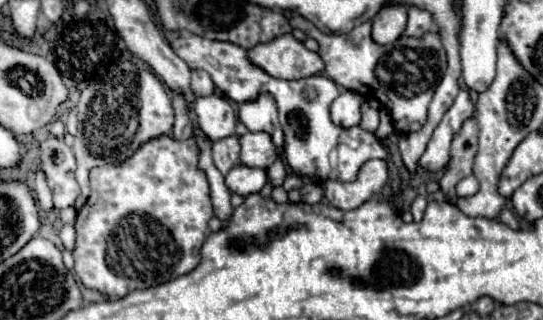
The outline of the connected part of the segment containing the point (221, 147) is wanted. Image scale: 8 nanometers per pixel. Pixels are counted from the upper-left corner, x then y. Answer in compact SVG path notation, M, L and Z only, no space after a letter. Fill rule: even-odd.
M237 135L213 143L213 161L215 161L215 167L217 167L223 175L229 173L229 169L233 169L233 167L237 165L237 157L239 157Z

